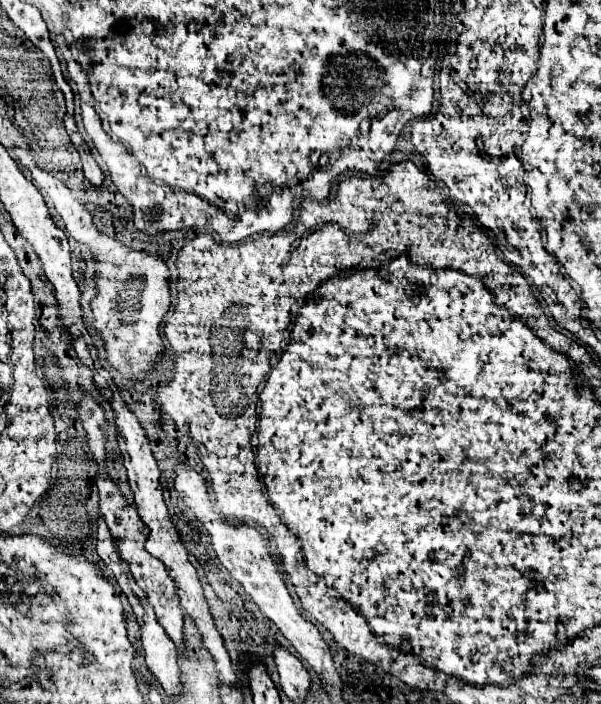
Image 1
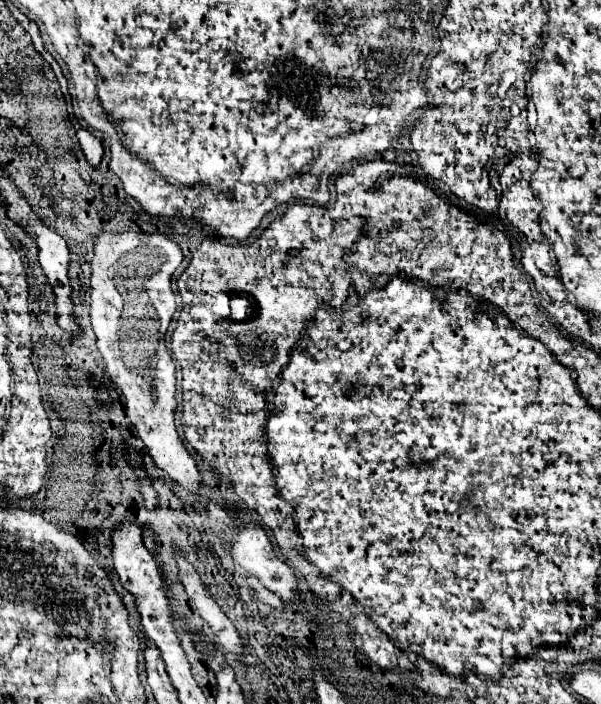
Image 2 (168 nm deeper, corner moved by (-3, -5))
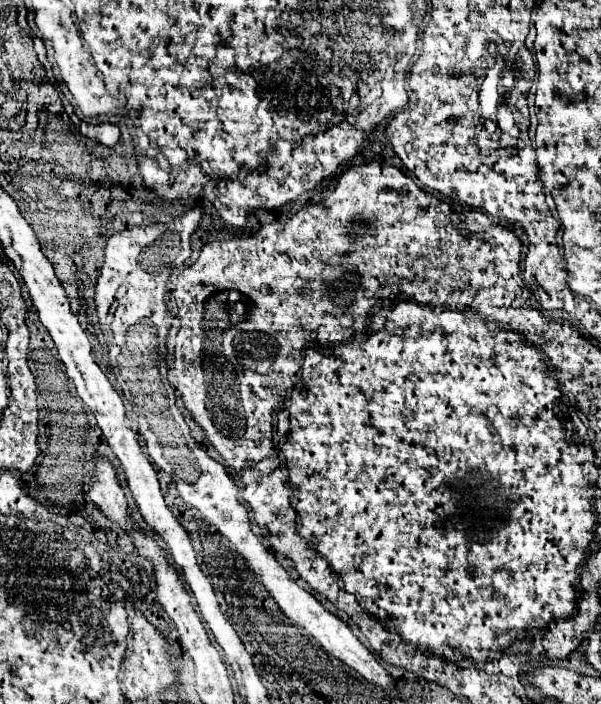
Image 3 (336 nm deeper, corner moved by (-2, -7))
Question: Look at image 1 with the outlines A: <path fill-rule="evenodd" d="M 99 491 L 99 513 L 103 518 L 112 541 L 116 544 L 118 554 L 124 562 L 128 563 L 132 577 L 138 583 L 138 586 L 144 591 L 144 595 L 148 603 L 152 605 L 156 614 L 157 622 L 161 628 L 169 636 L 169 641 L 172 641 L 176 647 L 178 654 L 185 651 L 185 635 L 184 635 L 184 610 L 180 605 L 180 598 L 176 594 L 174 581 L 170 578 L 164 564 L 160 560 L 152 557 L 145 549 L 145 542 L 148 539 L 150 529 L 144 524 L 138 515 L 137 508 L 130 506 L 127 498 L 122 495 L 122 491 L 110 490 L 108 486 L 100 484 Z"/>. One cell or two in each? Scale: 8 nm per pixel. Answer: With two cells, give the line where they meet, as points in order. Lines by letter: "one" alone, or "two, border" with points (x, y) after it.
A: one

